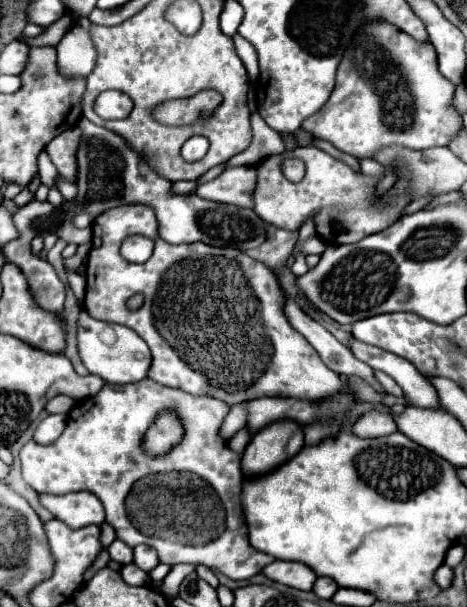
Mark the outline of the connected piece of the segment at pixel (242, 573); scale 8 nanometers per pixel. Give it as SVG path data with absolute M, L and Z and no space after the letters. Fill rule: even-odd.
M141 380L135 384L105 384L99 394L77 402L77 406L69 412L67 428L57 442L49 446L27 442L21 448L21 474L23 480L37 492L93 492L103 502L107 522L117 530L117 538L131 548L137 544L155 548L159 552L159 560L165 564L203 564L207 568L219 570L231 580L249 580L275 558L251 548L247 540L247 526L239 498L243 480L241 454L233 452L227 446L227 440L221 436L221 424L227 412L229 404L217 398L193 396L177 388L161 386L155 380ZM163 410L173 410L177 414L183 424L183 436L171 448L171 452L163 456L149 456L141 444L147 428Z

